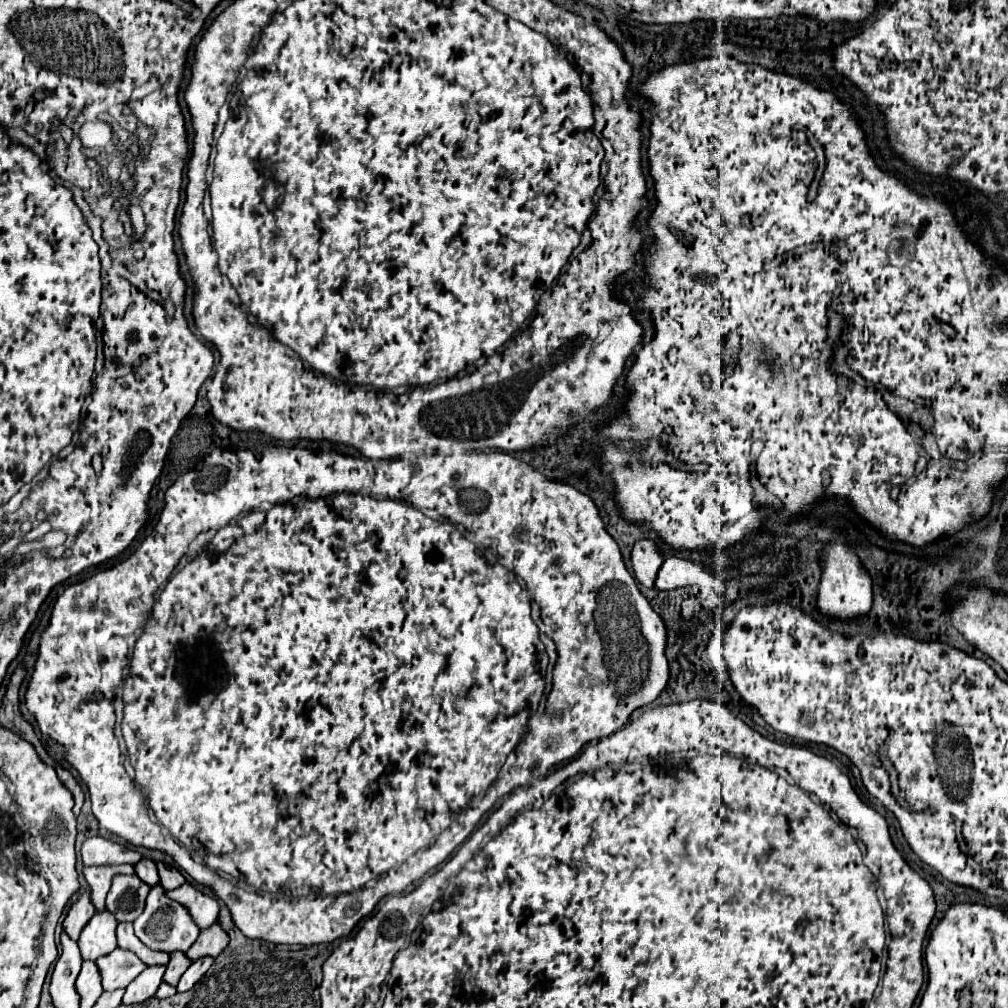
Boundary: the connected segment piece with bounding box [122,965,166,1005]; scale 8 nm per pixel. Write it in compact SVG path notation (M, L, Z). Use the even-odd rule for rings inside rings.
M164 965L146 967L146 969L138 975L138 979L134 979L134 981L126 987L126 995L124 995L122 1003L134 1005L134 1003L142 1003L142 1001L150 999L150 997L156 993L156 989L160 987L162 977L164 977L164 971L166 971Z

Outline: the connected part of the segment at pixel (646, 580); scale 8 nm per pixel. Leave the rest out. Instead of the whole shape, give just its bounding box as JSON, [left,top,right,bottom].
[632,539,664,589]

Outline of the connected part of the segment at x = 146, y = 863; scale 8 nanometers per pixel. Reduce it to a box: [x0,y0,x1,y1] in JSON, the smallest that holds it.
[134,859,160,885]

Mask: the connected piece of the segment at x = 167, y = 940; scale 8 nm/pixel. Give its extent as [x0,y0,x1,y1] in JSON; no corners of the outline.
[134,885,200,953]

